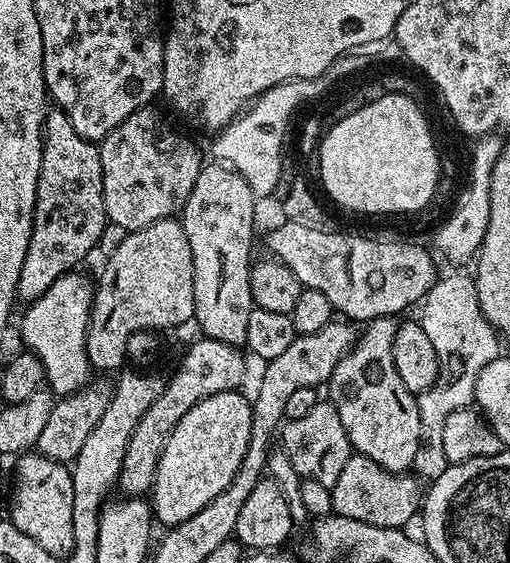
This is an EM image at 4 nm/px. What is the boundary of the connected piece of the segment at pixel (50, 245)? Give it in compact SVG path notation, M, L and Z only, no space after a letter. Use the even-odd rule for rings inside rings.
M50 110L42 130L42 161L36 186L34 225L28 254L20 268L17 299L29 302L40 298L56 278L73 272L78 263L98 247L101 232L108 223L104 210L104 174L98 144L80 138L72 122L60 110Z

